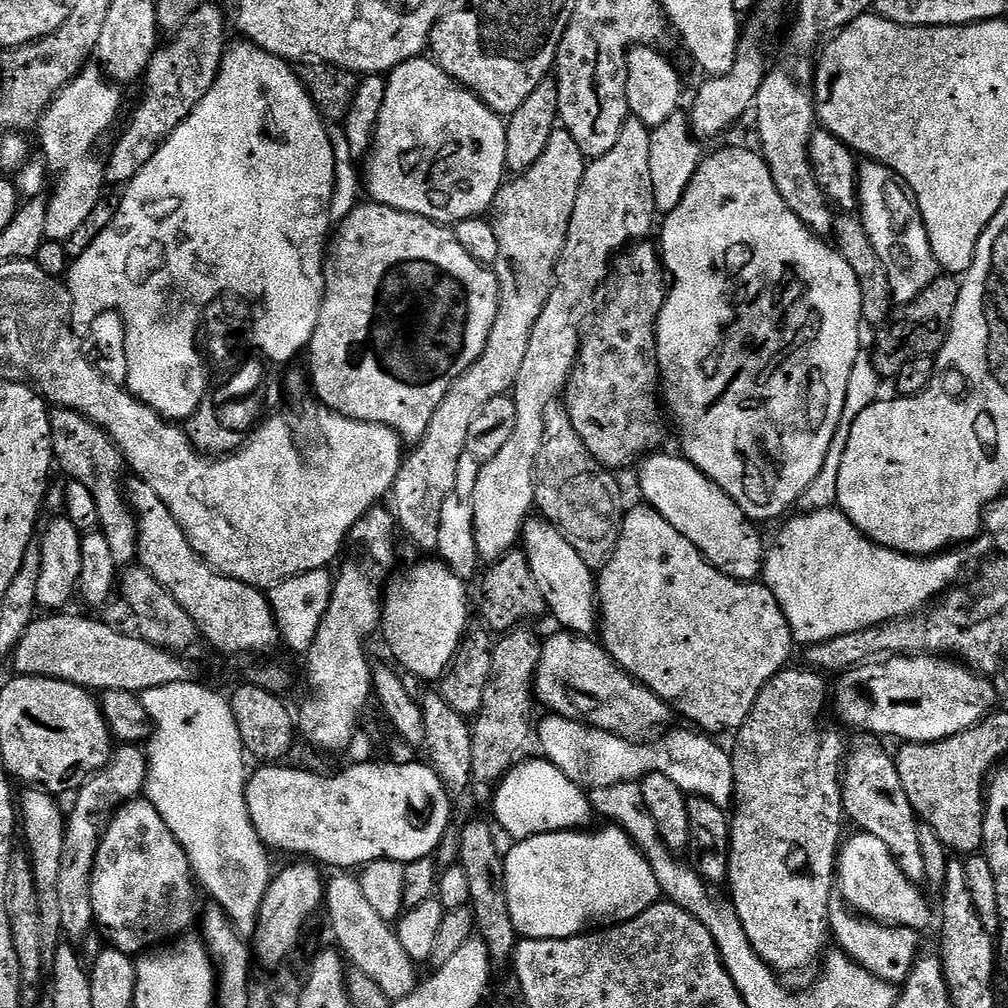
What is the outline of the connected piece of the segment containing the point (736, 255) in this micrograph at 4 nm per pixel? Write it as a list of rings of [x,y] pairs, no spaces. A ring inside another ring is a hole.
[[[724,148],[721,152],[714,153],[713,156],[705,155],[700,161],[700,168],[694,174],[682,202],[678,202],[678,206],[674,206],[674,210],[667,213],[663,220],[664,229],[660,232],[660,240],[658,239],[658,255],[662,261],[663,271],[670,277],[670,287],[667,289],[660,316],[656,319],[656,357],[660,363],[663,403],[666,405],[667,411],[668,408],[672,411],[672,416],[676,419],[677,426],[680,427],[680,444],[684,447],[682,455],[685,460],[689,460],[694,467],[710,477],[747,514],[749,520],[761,522],[760,520],[772,520],[775,516],[783,517],[785,515],[783,512],[791,504],[795,505],[799,501],[800,495],[810,486],[810,482],[814,482],[814,478],[818,478],[818,470],[822,470],[822,462],[826,462],[830,442],[834,442],[834,430],[838,430],[838,422],[842,418],[842,406],[846,406],[846,385],[850,382],[850,370],[854,370],[854,362],[858,362],[858,358],[862,355],[862,348],[860,348],[860,328],[862,329],[864,324],[862,286],[858,286],[858,278],[854,275],[854,270],[850,270],[850,262],[846,262],[846,258],[842,258],[840,251],[825,237],[815,236],[804,225],[802,218],[798,218],[798,214],[794,214],[794,210],[790,210],[790,206],[786,206],[782,194],[778,194],[778,186],[774,186],[774,178],[770,174],[768,163],[764,161],[764,157],[760,155],[759,151],[753,149],[751,152],[748,148]]]

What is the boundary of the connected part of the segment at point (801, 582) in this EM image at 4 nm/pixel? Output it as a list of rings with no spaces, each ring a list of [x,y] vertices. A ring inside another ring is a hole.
[[[836,506],[808,510],[800,515],[804,516],[796,516],[793,520],[785,519],[783,521],[783,523],[785,522],[784,529],[777,534],[773,544],[771,541],[770,547],[767,549],[762,573],[762,582],[770,590],[770,594],[774,594],[774,598],[778,598],[778,606],[782,606],[782,614],[786,614],[786,622],[790,626],[793,641],[797,645],[817,644],[830,638],[838,638],[838,634],[854,634],[858,630],[866,630],[885,624],[887,620],[899,620],[902,616],[911,616],[913,612],[921,611],[929,602],[935,601],[945,589],[959,581],[956,580],[960,576],[960,556],[956,553],[959,551],[945,550],[937,552],[934,556],[911,556],[906,552],[896,552],[893,548],[874,543],[869,536],[863,536],[854,526],[854,522],[850,522],[848,515]]]

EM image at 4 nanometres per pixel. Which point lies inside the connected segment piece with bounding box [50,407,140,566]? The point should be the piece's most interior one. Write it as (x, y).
(81, 449)

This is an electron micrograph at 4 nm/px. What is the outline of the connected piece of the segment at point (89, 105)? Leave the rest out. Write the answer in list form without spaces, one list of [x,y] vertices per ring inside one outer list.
[[[89,66],[82,69],[59,92],[40,120],[38,133],[40,132],[40,144],[44,147],[43,155],[49,169],[55,173],[52,196],[50,192],[47,197],[47,239],[61,242],[68,240],[70,234],[75,234],[78,226],[86,222],[94,206],[98,206],[105,195],[105,161],[96,157],[96,147],[120,116],[120,107],[124,104],[124,96],[120,91],[121,85],[109,79],[103,67]]]

